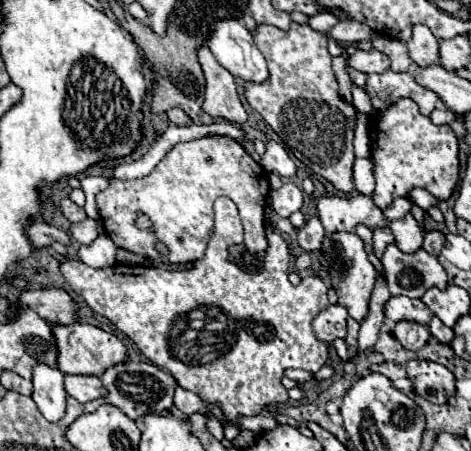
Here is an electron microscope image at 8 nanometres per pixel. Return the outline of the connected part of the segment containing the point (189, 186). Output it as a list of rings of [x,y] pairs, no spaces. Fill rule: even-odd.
[[[202,137],[188,143],[176,145],[152,171],[142,179],[120,181],[112,179],[110,187],[96,195],[100,209],[102,225],[106,235],[114,241],[116,247],[132,251],[136,255],[148,257],[162,263],[194,263],[204,257],[206,245],[214,233],[214,211],[212,205],[216,197],[230,197],[238,209],[244,225],[244,255],[241,264],[246,269],[258,267],[258,255],[266,251],[266,227],[264,227],[264,209],[268,197],[268,173],[260,163],[256,163],[244,147],[232,137]],[[136,213],[146,213],[156,231],[142,231],[134,225]],[[154,241],[164,241],[170,249],[170,255],[160,255],[154,249]]]

